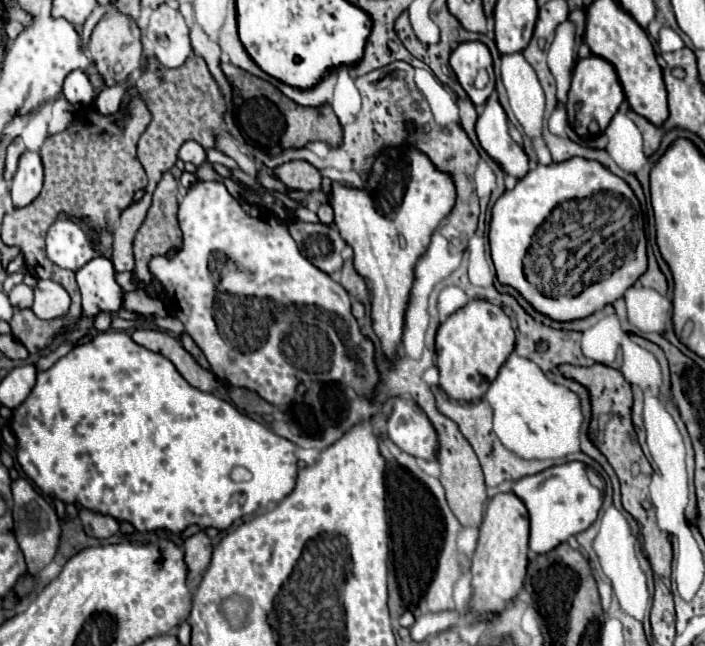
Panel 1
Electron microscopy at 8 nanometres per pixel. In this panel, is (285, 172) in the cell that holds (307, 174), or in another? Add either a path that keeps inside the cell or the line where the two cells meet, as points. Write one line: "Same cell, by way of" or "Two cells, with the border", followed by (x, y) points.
Same cell, by way of (296, 169)

